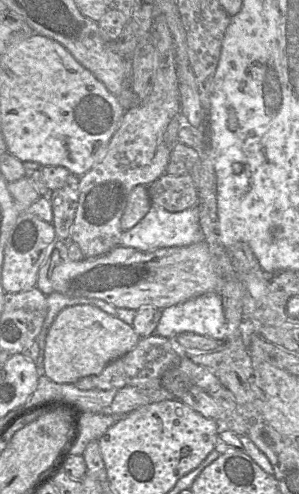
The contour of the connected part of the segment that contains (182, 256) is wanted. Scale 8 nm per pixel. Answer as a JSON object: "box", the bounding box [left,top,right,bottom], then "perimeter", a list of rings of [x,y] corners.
{"box":[36,240,218,310],"perimeter":[[[57,240],[54,249],[50,250],[50,245],[47,248],[36,288],[46,296],[58,292],[68,297],[101,299],[115,308],[137,310],[153,306],[162,310],[204,293],[218,291],[218,276],[204,241],[149,251],[119,245],[104,255],[73,261],[68,256],[68,245]]]}

